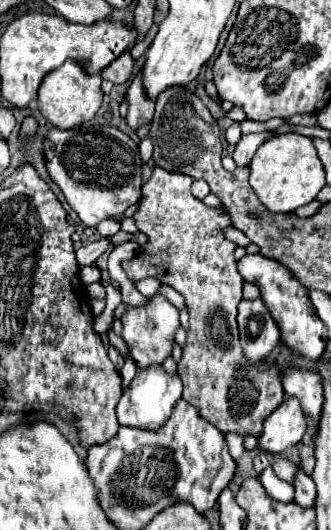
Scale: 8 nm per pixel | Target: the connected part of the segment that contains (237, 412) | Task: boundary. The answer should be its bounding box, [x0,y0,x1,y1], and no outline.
[123,165,285,435]

